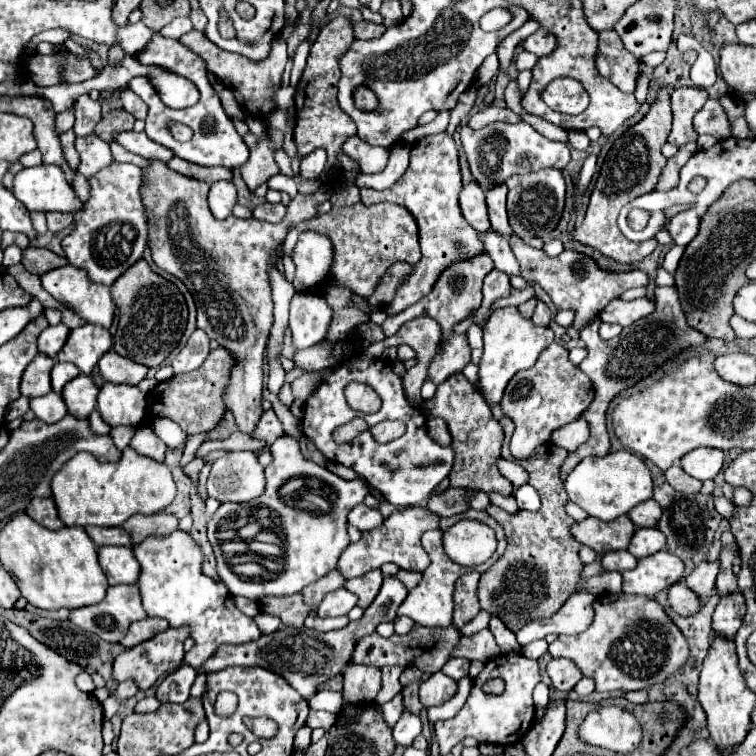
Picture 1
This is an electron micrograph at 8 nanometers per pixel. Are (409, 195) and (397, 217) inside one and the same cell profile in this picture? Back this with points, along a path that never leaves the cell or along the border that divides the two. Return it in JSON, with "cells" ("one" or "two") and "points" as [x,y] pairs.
{"cells":"two","points":[[361,201],[367,205],[382,202],[398,204],[398,206],[406,208],[414,217],[418,225],[421,258],[417,264],[412,266]]}

